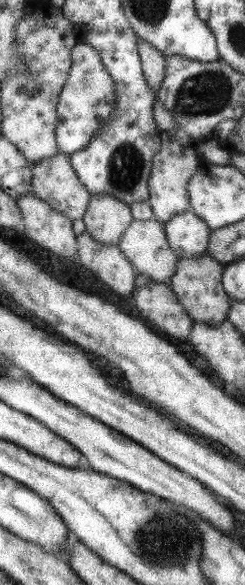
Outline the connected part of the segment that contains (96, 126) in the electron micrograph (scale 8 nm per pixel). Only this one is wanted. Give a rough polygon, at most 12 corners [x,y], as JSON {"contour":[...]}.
{"contour":[[90,44],[72,48],[56,141],[83,150],[112,119],[116,86]]}

